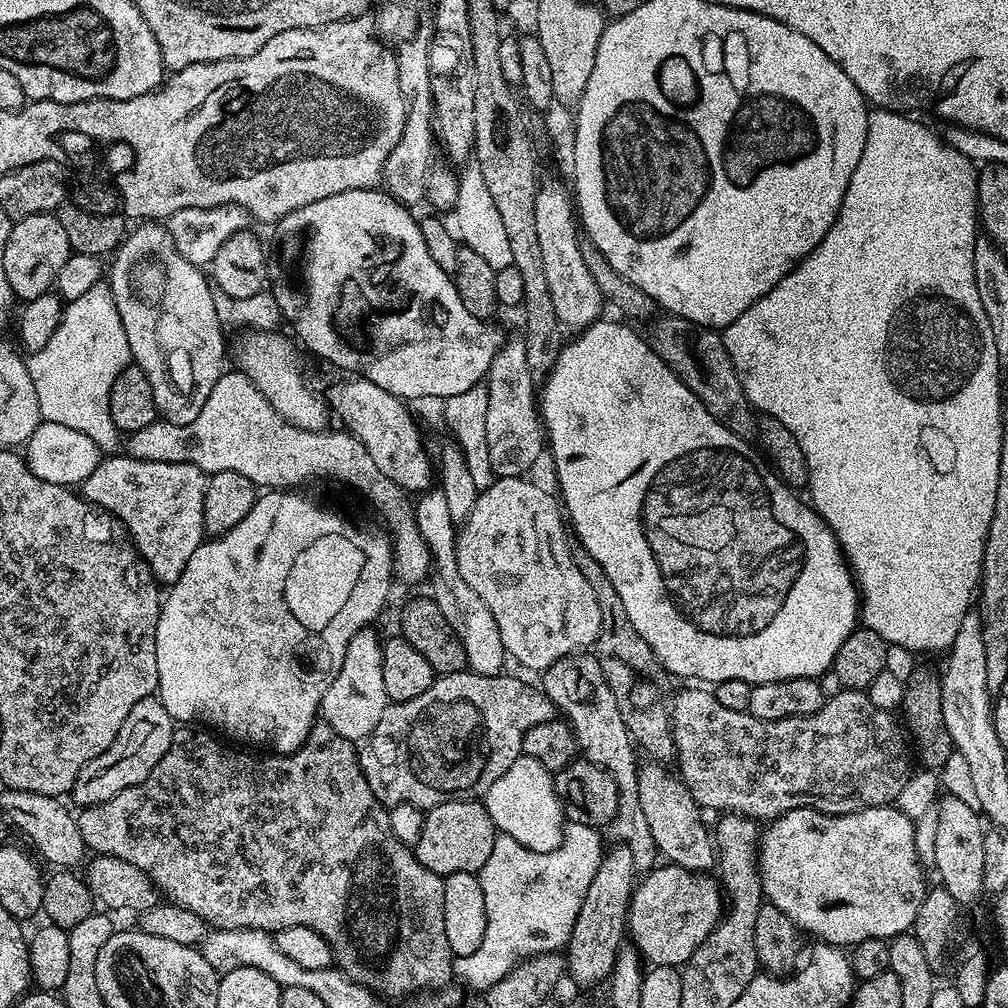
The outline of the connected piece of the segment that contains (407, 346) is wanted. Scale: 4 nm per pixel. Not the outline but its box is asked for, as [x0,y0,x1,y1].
[270,188,506,402]

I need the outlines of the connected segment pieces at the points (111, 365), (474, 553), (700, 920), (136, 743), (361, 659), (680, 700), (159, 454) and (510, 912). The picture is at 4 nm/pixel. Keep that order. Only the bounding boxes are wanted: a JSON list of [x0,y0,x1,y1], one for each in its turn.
[[26,283,133,454],[455,477,601,674],[626,862,726,968],[70,695,173,806],[320,627,390,742],[670,687,909,822],[126,370,432,584],[454,823,605,994]]

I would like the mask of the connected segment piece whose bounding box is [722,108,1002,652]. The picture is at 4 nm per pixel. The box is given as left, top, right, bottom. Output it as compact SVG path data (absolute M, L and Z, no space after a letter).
M876 108L868 113L868 133L866 134L866 146L862 150L862 158L858 158L858 167L854 174L850 174L850 186L846 186L846 194L842 198L840 207L840 216L830 226L826 238L818 245L813 252L804 260L801 260L795 268L774 286L750 310L738 314L730 326L723 329L724 345L726 354L730 354L730 362L734 362L734 370L738 382L742 382L742 390L746 394L749 404L757 413L765 416L778 418L794 438L798 438L798 446L802 446L802 454L806 454L806 466L808 467L807 491L812 491L811 507L828 524L829 530L836 536L841 549L854 573L854 578L858 583L859 591L862 593L862 624L863 627L874 630L890 646L896 644L900 648L905 648L908 652L938 652L941 649L948 650L954 642L954 636L962 623L962 618L970 611L974 604L974 597L977 595L980 587L980 571L982 570L982 554L986 546L986 534L990 530L990 518L994 514L994 498L998 494L998 470L1000 469L1000 455L1002 454L1002 410L1000 409L1000 399L1002 390L1000 390L1000 369L1002 363L999 358L998 349L994 344L993 331L990 330L990 321L986 318L986 311L982 306L982 301L978 296L978 288L975 286L974 274L974 246L978 237L978 205L976 203L976 178L978 168L973 161L966 158L958 150L951 148L948 143L939 135L936 136L924 124L919 124L916 118L902 112L888 112L884 108Z

